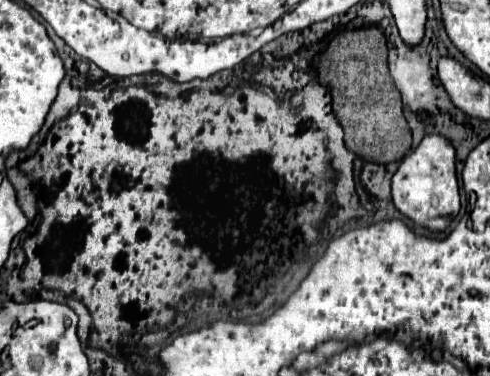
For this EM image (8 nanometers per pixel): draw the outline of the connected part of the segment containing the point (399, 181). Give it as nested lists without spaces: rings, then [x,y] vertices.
[[[427,135],[419,147],[401,161],[391,181],[391,195],[395,207],[415,225],[443,233],[449,227],[451,217],[455,217],[461,209],[455,177],[455,149],[449,141],[441,135]]]

